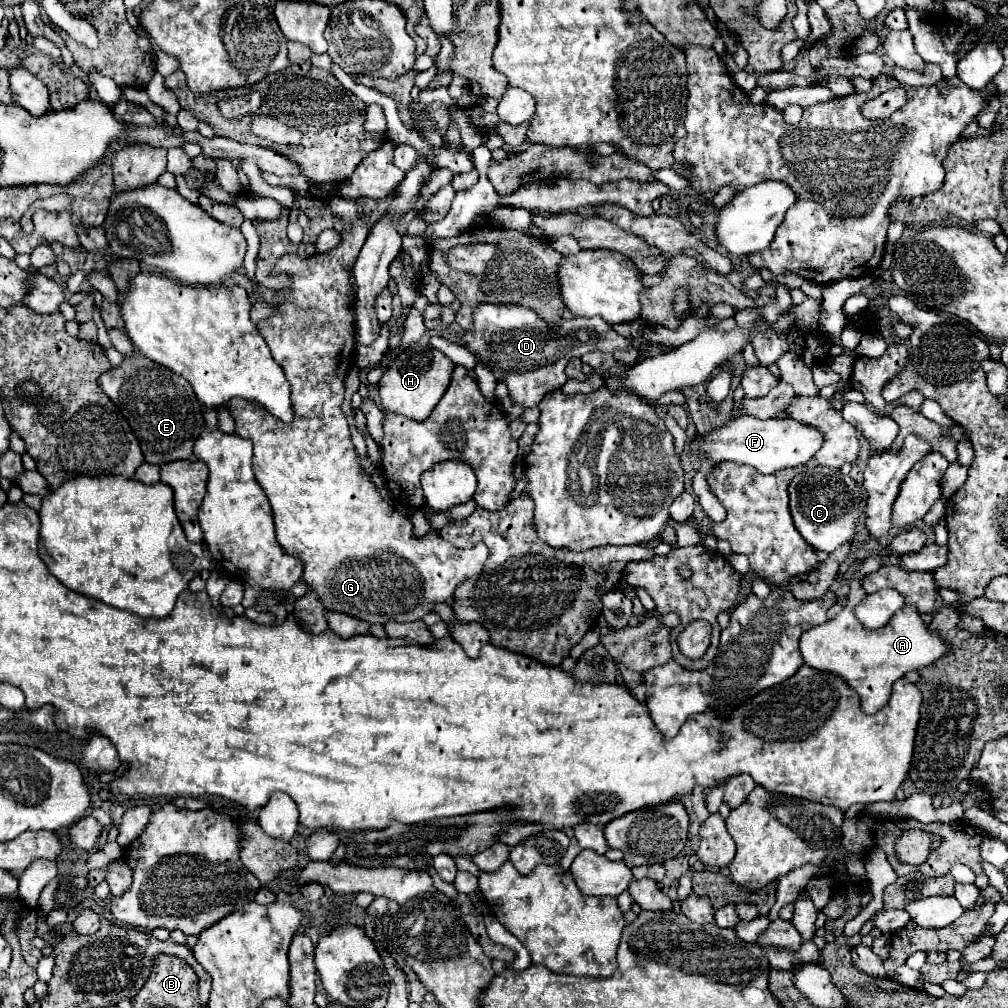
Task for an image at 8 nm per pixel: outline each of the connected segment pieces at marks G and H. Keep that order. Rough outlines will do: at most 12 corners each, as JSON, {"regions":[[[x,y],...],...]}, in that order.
{"regions":[[[356,202],[258,322],[294,422],[230,400],[276,540],[326,610],[424,620],[488,558],[416,536],[358,464]],[[402,350],[378,382],[382,410],[424,422],[454,362]]]}

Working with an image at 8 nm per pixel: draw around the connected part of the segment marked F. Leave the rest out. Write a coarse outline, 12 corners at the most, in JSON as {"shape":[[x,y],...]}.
{"shape":[[740,416],[698,448],[762,474],[806,464],[820,428]]}

